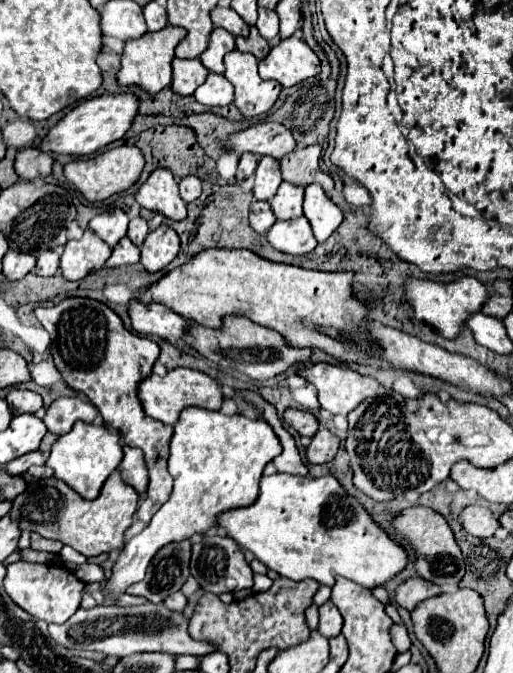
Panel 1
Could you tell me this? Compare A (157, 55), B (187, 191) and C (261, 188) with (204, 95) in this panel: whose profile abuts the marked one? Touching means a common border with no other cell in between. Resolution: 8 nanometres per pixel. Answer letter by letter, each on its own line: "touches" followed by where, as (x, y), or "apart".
A: apart
B: apart
C: apart

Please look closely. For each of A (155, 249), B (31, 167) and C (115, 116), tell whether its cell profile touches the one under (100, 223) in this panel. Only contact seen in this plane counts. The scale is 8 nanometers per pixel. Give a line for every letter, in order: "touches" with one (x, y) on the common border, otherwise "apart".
A: apart
B: apart
C: apart

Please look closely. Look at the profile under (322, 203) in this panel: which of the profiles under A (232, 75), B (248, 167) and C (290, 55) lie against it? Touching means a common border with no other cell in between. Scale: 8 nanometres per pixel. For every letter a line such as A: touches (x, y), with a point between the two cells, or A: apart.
A: apart
B: apart
C: apart

